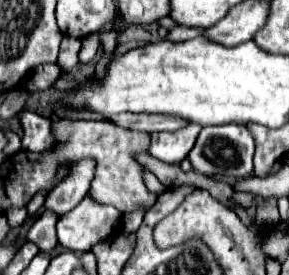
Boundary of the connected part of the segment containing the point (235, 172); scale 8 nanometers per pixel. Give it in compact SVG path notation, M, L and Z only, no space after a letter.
M223 124L223 126L203 126L199 138L189 152L189 162L195 172L205 176L231 176L231 178L245 178L251 176L251 162L253 162L253 138L249 130L241 124Z

